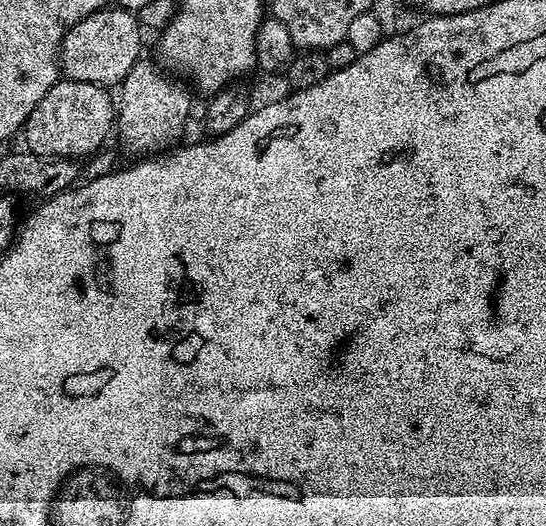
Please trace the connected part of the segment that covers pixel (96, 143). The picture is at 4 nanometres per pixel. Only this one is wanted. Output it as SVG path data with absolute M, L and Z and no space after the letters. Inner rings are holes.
M59 79L55 85L36 103L32 115L28 115L24 126L26 133L25 148L35 153L37 157L69 157L71 159L83 159L89 153L94 153L106 141L106 136L111 136L116 125L116 105L109 97L107 90L100 85L92 83L80 83L79 81L67 81Z

